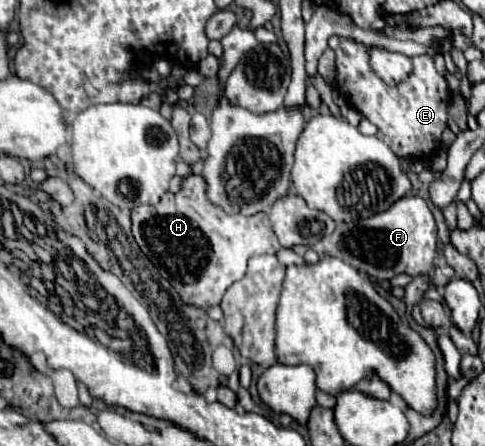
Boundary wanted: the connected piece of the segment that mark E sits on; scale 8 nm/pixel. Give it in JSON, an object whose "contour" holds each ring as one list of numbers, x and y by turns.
{"contour":[[340,41,336,49,336,85,346,101,350,101,362,115,378,127,378,137,402,159,428,159,440,147,440,135,448,123,450,91,446,79,436,71,430,55,414,57,412,75,396,87,382,83,370,69,368,47,356,41]]}

